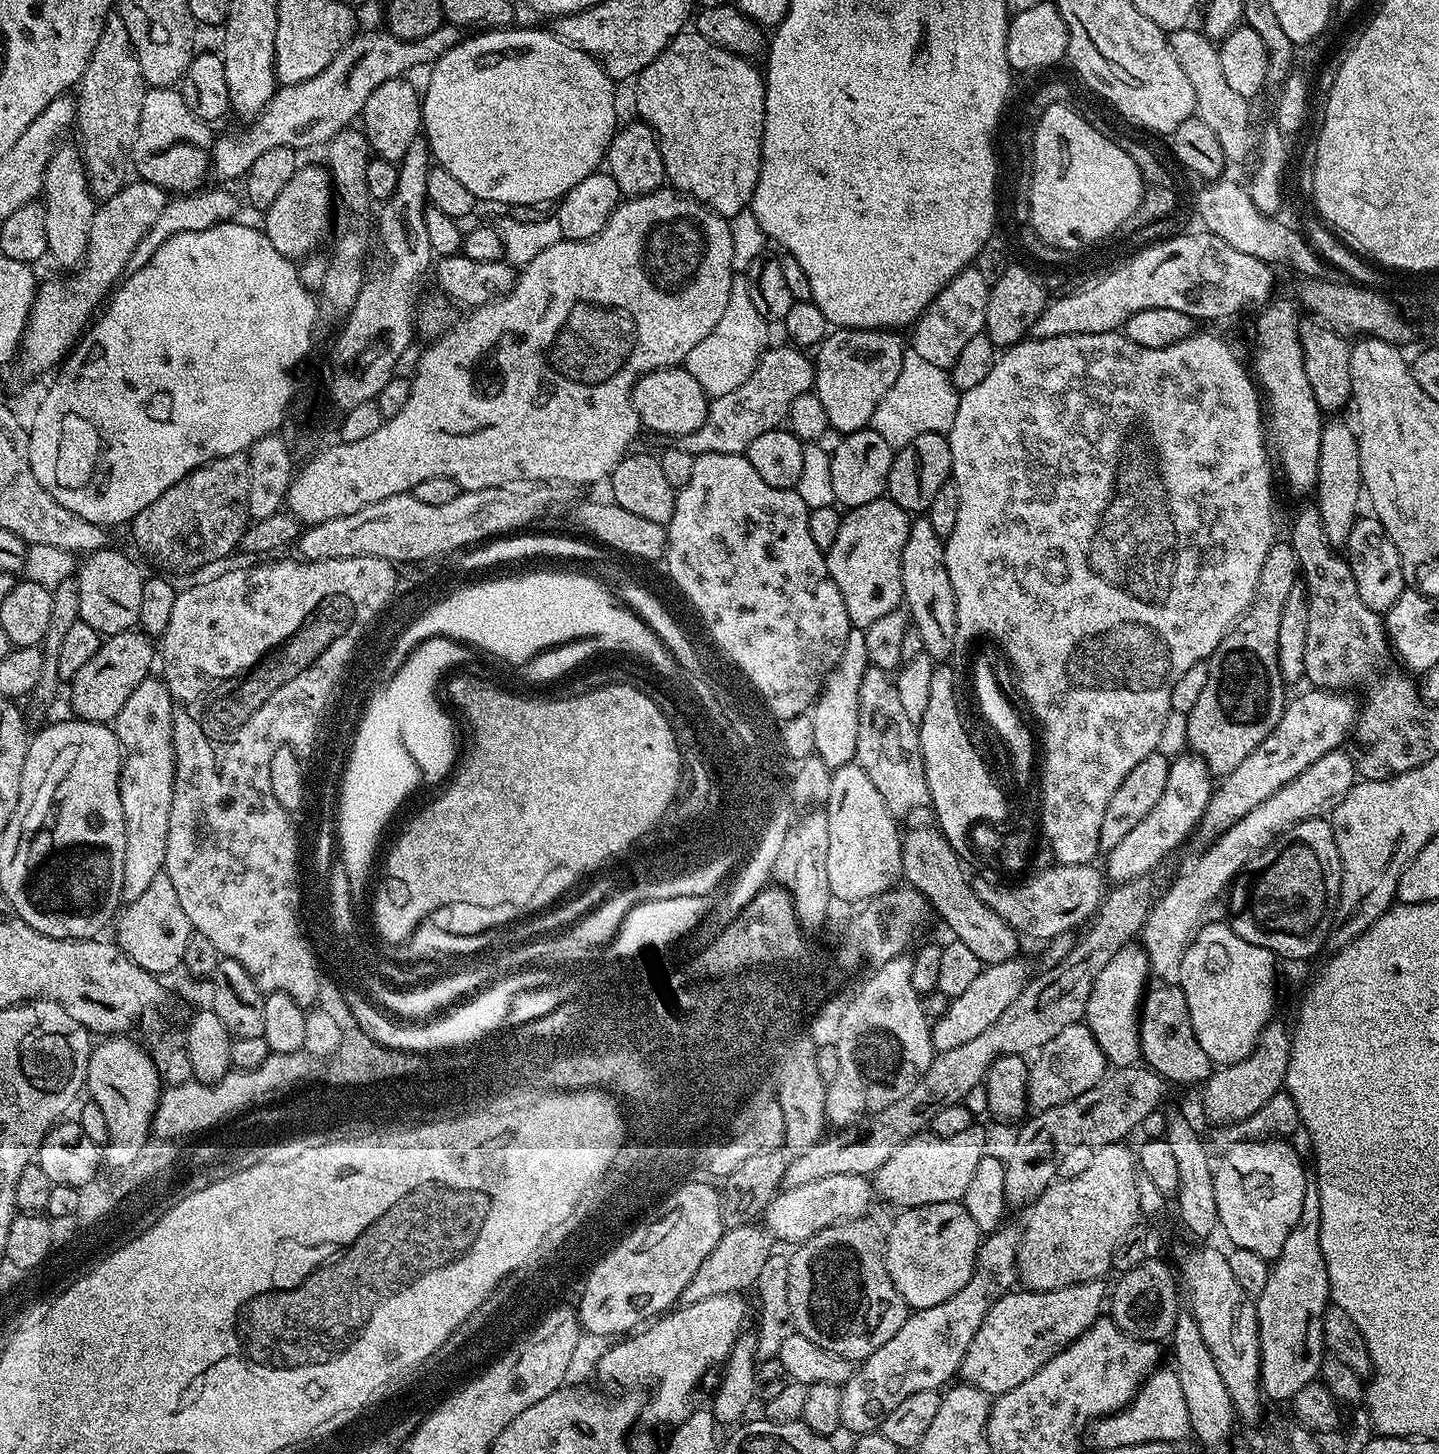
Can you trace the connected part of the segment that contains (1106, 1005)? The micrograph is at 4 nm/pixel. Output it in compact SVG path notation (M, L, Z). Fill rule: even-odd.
M1131 942L1119 948L1118 953L1114 954L1095 979L1084 1022L1094 1034L1095 1041L1103 1050L1109 1065L1113 1067L1135 1067L1141 1061L1139 1010L1149 974L1148 956L1145 955L1143 947Z

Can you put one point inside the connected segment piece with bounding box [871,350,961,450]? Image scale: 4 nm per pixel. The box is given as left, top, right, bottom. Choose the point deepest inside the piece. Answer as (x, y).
(924, 400)

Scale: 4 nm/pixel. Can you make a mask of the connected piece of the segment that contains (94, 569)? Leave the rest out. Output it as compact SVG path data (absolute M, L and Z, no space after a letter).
M109 546L97 552L87 553L83 557L84 565L81 566L80 573L75 573L74 576L78 592L79 619L86 622L86 626L94 626L94 630L104 638L119 632L133 631L139 625L138 605L142 603L142 586L146 579L145 573L140 573L139 566L126 553L115 552L114 548Z

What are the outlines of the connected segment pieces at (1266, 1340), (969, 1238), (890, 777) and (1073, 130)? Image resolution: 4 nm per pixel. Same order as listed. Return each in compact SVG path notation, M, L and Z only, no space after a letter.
M1308 1177L1302 1213L1286 1236L1282 1254L1273 1261L1262 1294L1255 1299L1260 1339L1260 1390L1269 1401L1291 1401L1302 1386L1317 1379L1324 1361L1324 1331L1320 1317L1328 1307L1331 1292L1321 1248L1321 1196L1317 1180Z
M938 1202L895 1213L892 1225L887 1225L884 1242L884 1261L890 1282L902 1294L909 1309L919 1310L946 1302L970 1278L976 1269L982 1233L960 1202Z
M873 666L862 678L855 763L866 770L866 774L870 774L870 782L878 786L882 802L886 802L893 816L903 818L907 812L929 803L917 721L906 718L906 709L898 699L893 677L887 671Z
M1064 102L1050 105L1035 121L1036 133L1030 136L1034 151L1038 155L1034 226L1052 243L1075 245L1093 238L1102 230L1115 225L1127 225L1130 214L1138 209L1140 199L1144 196L1146 183L1138 166L1124 149L1123 143L1115 144L1111 135L1100 133L1075 107L1072 109L1067 106Z

